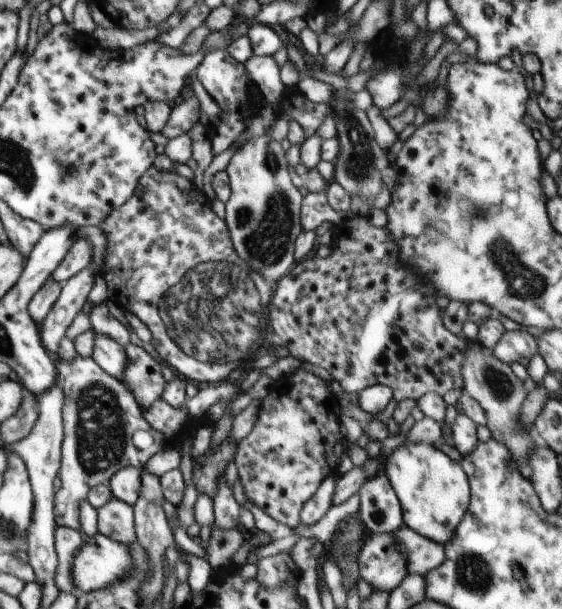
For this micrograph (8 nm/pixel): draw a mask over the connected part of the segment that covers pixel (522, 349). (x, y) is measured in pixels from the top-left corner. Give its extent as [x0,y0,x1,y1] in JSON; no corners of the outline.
[492,330,538,365]

